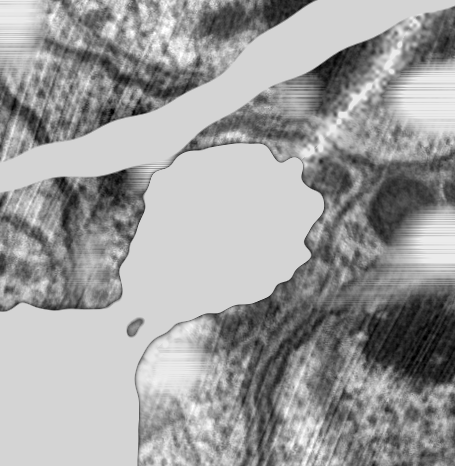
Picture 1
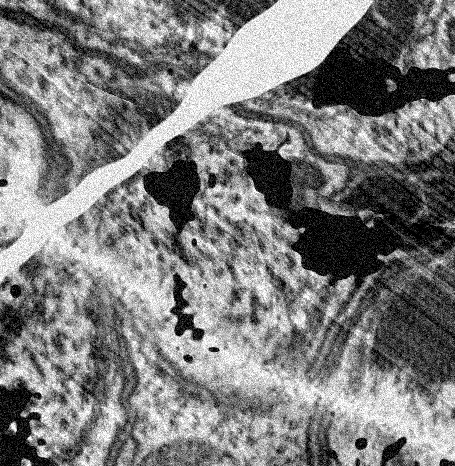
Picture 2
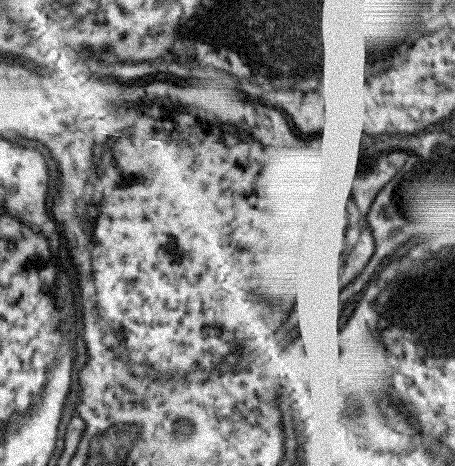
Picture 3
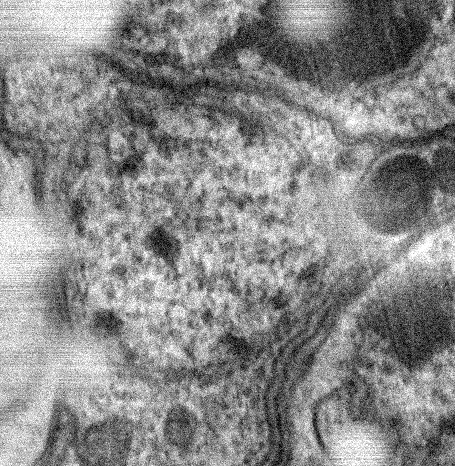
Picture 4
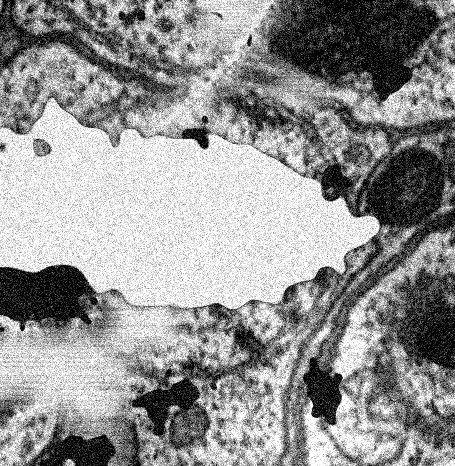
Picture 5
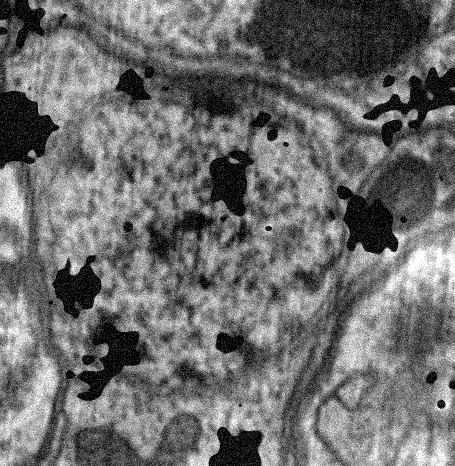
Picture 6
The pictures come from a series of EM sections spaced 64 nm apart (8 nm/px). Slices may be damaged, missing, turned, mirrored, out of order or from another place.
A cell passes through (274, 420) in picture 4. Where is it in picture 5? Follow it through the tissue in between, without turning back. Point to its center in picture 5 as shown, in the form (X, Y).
(431, 174)

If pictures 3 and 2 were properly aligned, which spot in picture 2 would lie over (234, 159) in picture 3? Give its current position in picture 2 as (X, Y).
(241, 171)

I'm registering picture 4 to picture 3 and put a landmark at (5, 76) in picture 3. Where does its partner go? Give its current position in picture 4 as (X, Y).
(62, 67)

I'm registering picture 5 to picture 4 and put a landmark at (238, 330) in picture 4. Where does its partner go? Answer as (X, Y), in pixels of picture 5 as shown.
(246, 323)

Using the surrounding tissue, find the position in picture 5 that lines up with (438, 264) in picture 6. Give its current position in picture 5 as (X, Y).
(446, 257)

